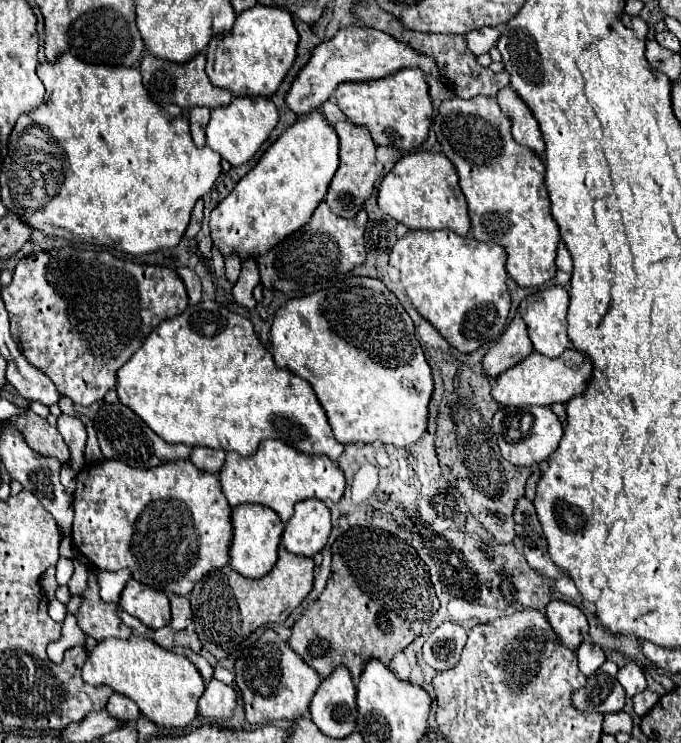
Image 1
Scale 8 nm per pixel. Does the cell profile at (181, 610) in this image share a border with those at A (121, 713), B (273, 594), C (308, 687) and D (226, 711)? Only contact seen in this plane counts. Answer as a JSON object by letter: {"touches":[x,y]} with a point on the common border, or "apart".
{"A":"apart","B":{"touches":[192,611]},"C":"apart","D":"apart"}

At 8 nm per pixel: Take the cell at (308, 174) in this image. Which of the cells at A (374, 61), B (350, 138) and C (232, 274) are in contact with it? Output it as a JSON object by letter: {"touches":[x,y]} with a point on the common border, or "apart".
{"A":{"touches":[309,113]},"B":{"touches":[338,162]},"C":{"touches":[234,255]}}

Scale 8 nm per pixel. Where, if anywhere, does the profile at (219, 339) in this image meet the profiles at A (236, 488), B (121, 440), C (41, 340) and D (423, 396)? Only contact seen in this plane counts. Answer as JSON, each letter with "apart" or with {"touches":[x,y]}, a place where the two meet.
{"A":{"touches":[287,445]},"B":{"touches":[150,427]},"C":{"touches":[145,340]},"D":{"touches":[313,391]}}

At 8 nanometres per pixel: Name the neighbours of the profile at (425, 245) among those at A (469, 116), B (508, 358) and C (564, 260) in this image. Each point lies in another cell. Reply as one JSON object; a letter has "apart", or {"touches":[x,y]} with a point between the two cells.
{"A":{"touches":[497,245]},"B":{"touches":[501,334]},"C":"apart"}

